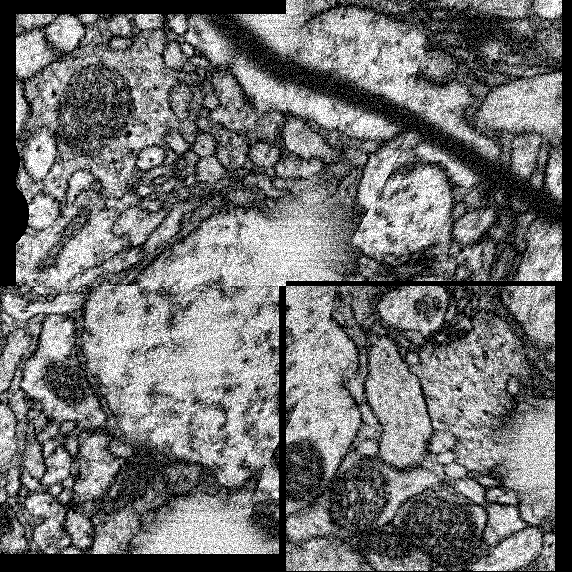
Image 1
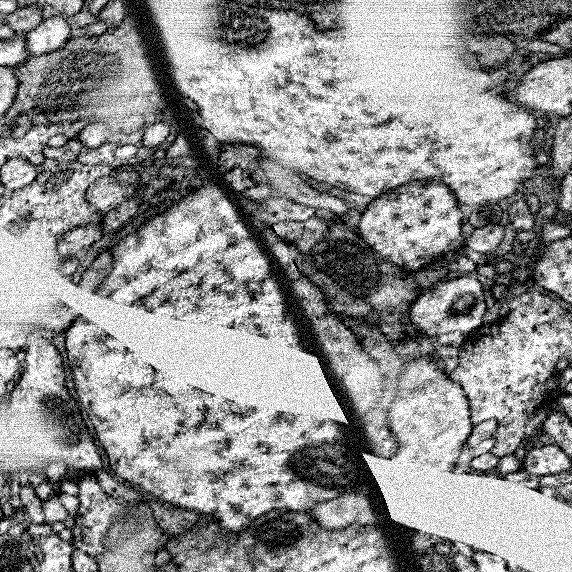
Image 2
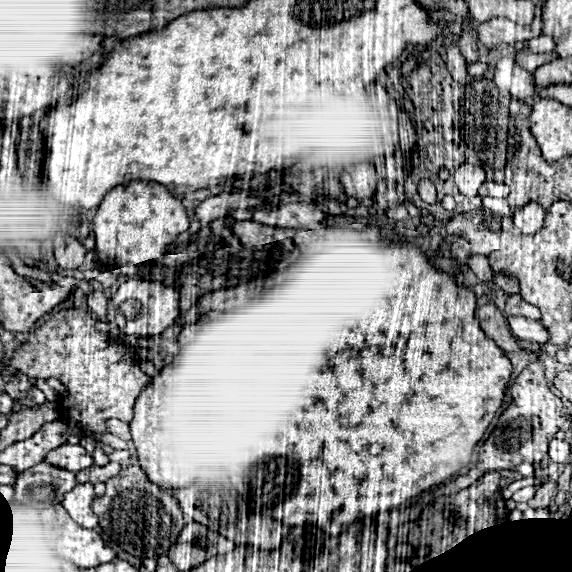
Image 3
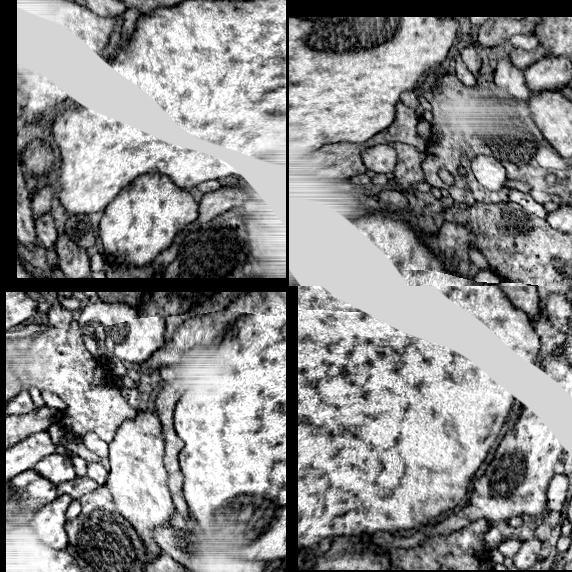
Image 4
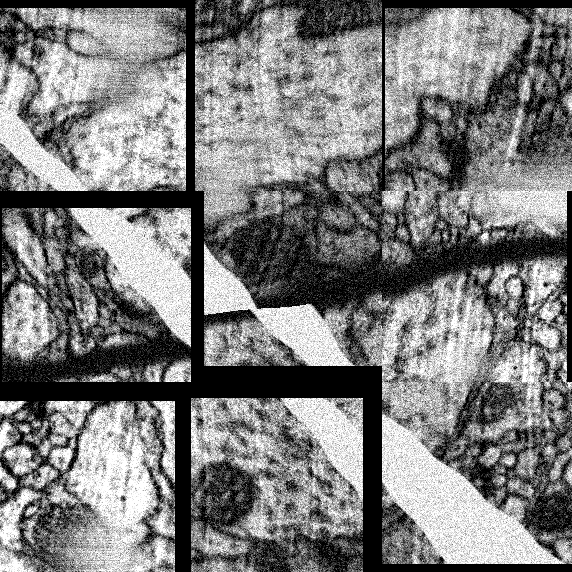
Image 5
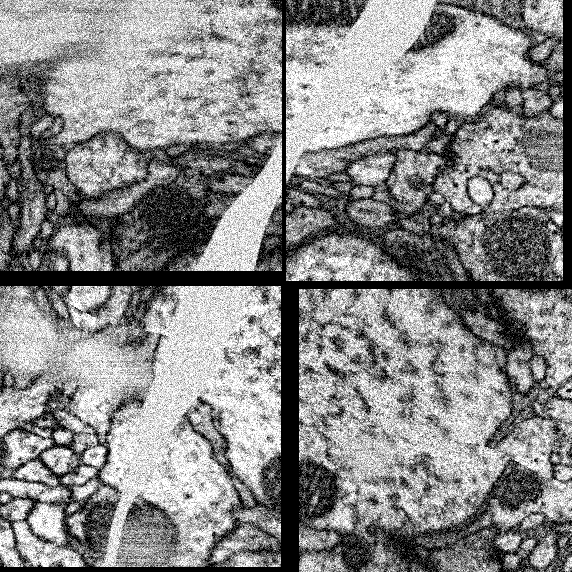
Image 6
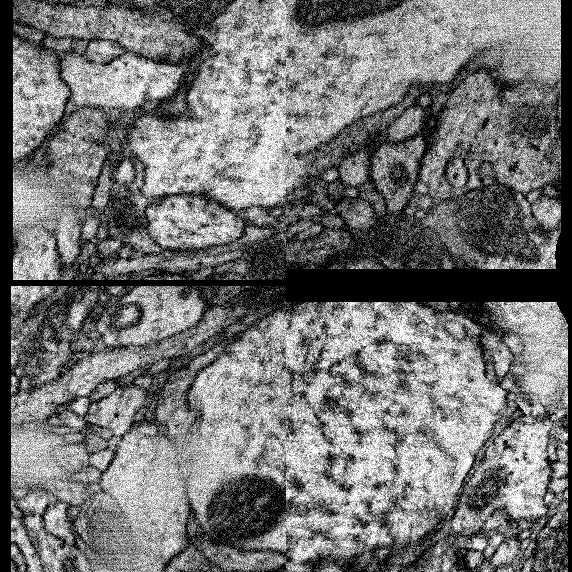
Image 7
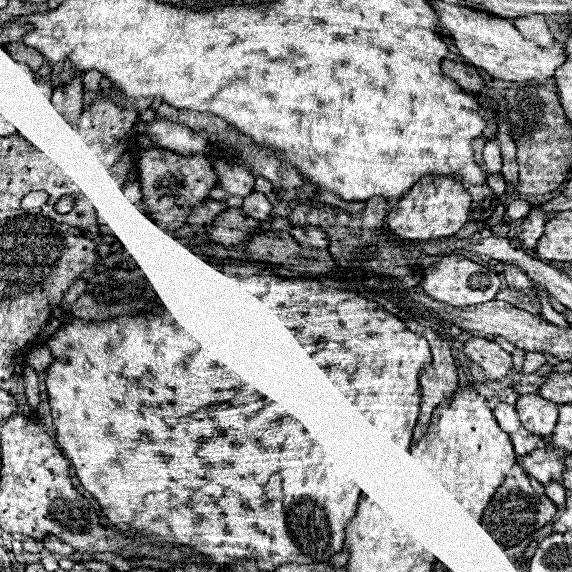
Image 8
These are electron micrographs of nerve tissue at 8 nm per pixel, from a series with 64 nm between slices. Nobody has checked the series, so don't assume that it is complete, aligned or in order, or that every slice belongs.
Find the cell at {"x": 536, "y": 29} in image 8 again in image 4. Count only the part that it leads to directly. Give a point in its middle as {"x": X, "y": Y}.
{"x": 100, "y": 4}

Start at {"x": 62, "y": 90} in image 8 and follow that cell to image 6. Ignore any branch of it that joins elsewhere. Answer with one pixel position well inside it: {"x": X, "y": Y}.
{"x": 536, "y": 102}

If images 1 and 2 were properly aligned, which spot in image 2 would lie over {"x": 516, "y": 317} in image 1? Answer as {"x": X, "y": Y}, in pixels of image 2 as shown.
{"x": 557, "y": 294}

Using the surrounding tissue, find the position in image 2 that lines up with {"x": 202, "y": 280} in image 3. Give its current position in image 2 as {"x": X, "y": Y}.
{"x": 383, "y": 286}

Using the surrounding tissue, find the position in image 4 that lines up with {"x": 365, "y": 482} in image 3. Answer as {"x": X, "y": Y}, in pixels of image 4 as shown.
{"x": 363, "y": 495}

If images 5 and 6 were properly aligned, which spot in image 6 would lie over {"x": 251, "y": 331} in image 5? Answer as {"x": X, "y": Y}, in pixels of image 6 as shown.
{"x": 250, "y": 336}

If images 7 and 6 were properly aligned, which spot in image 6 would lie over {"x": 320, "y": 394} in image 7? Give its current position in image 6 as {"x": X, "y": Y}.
{"x": 327, "y": 372}

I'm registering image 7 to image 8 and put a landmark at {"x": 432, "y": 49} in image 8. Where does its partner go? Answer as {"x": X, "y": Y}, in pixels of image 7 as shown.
{"x": 208, "y": 99}

